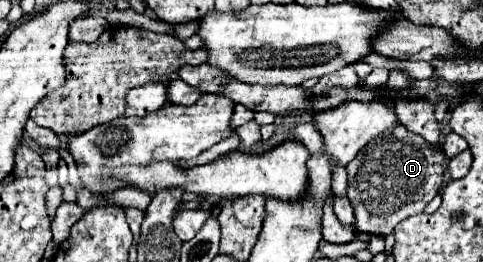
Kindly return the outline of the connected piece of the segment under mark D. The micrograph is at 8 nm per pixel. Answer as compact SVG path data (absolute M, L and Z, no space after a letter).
M396 125L390 133L368 141L364 149L348 163L348 189L346 195L354 207L356 229L370 235L390 235L394 227L410 215L422 213L424 207L438 195L444 177L444 155L438 147Z

